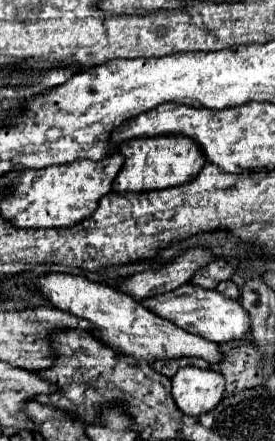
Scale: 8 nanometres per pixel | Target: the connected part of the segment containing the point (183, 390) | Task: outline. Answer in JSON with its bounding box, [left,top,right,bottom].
[173,367,223,415]

